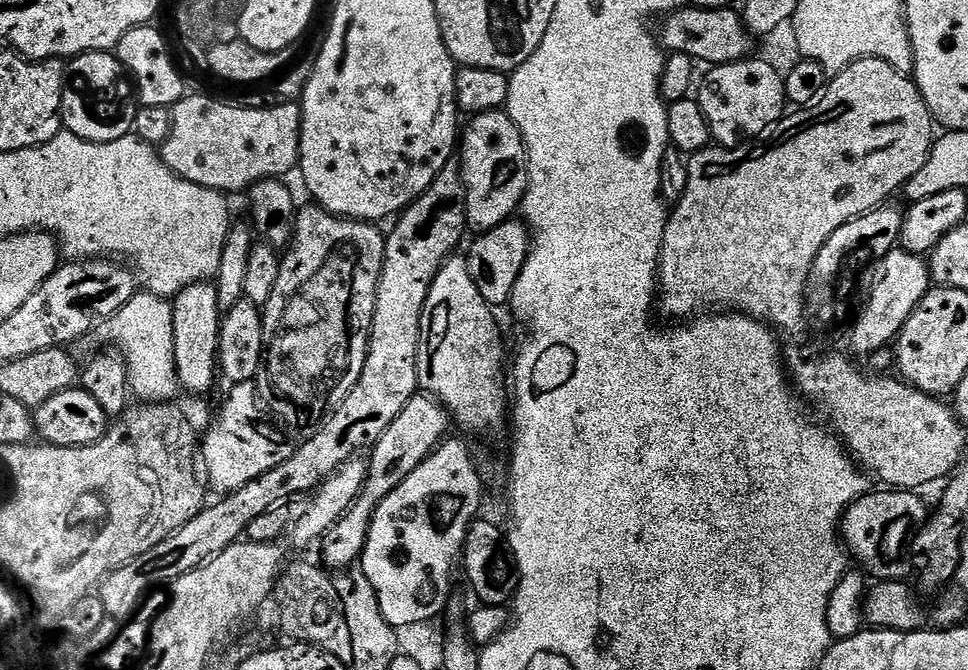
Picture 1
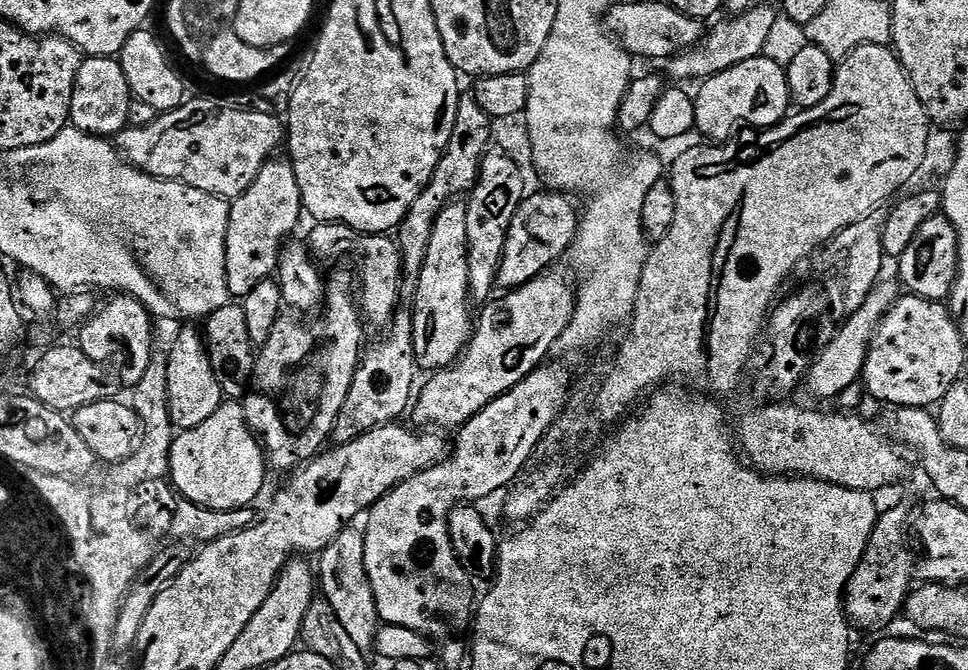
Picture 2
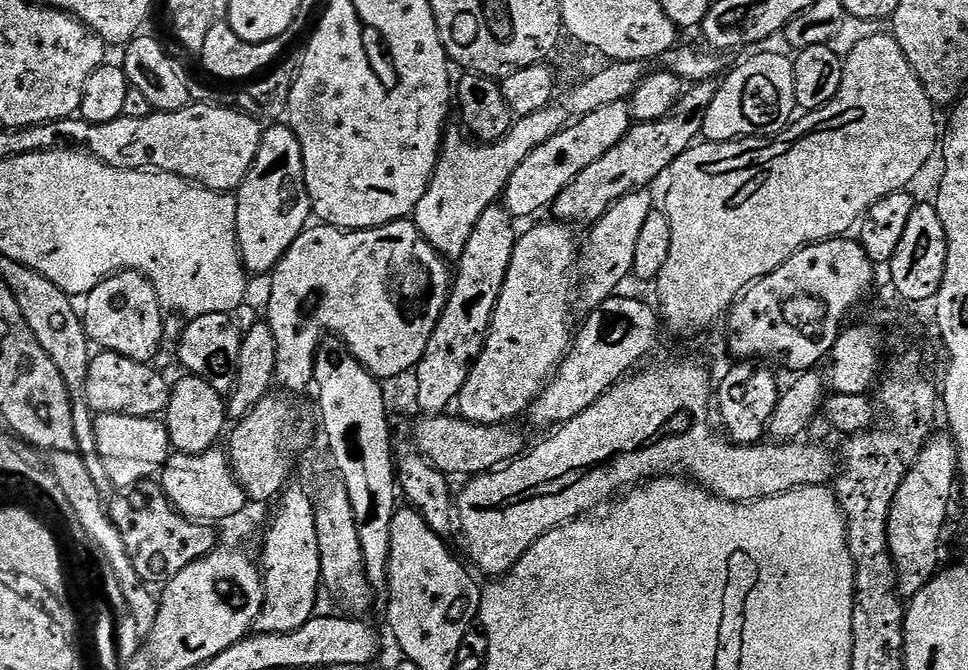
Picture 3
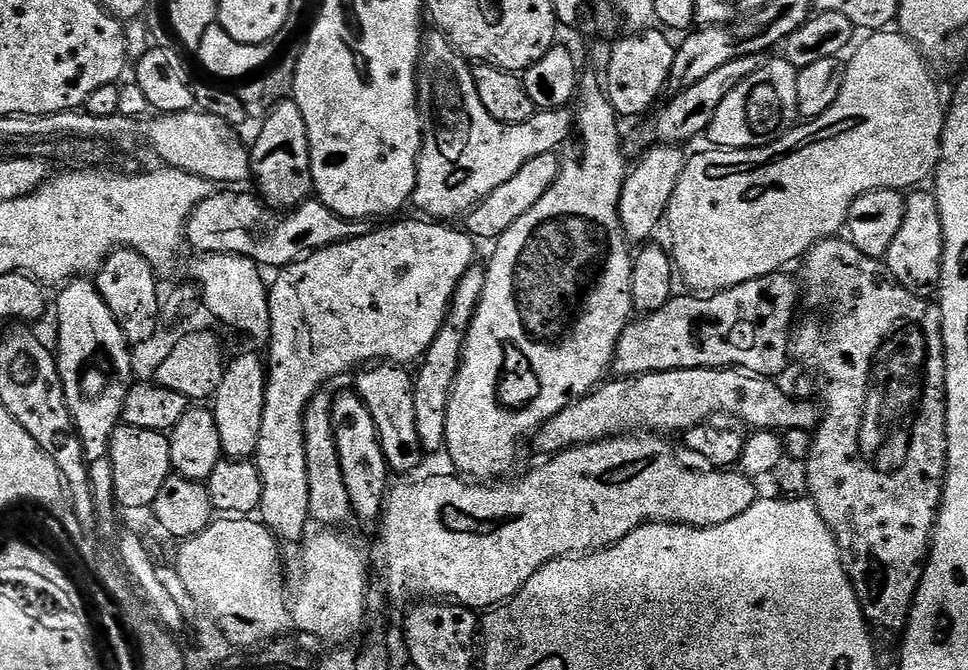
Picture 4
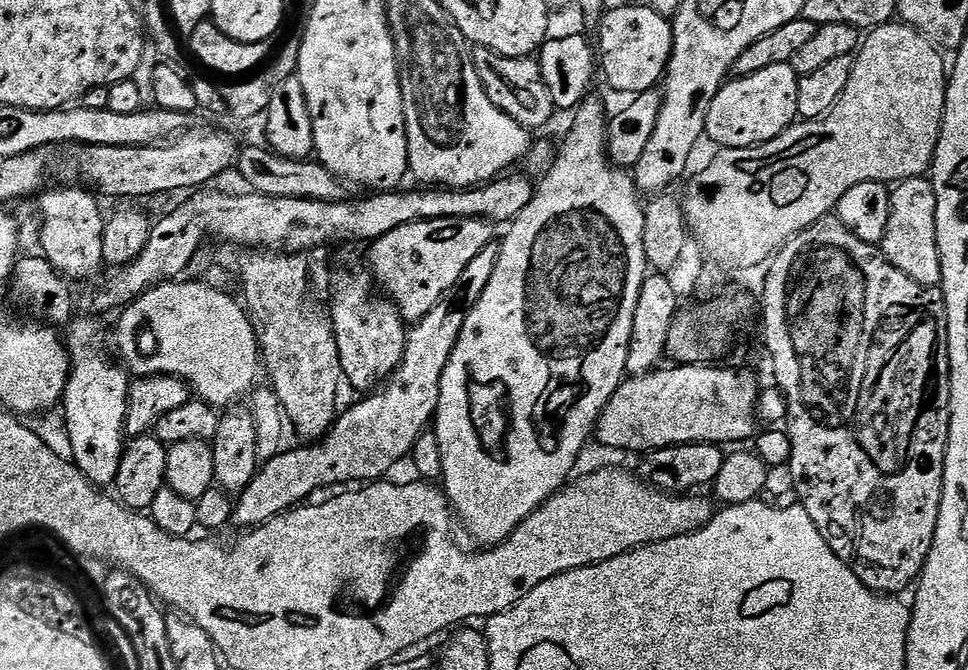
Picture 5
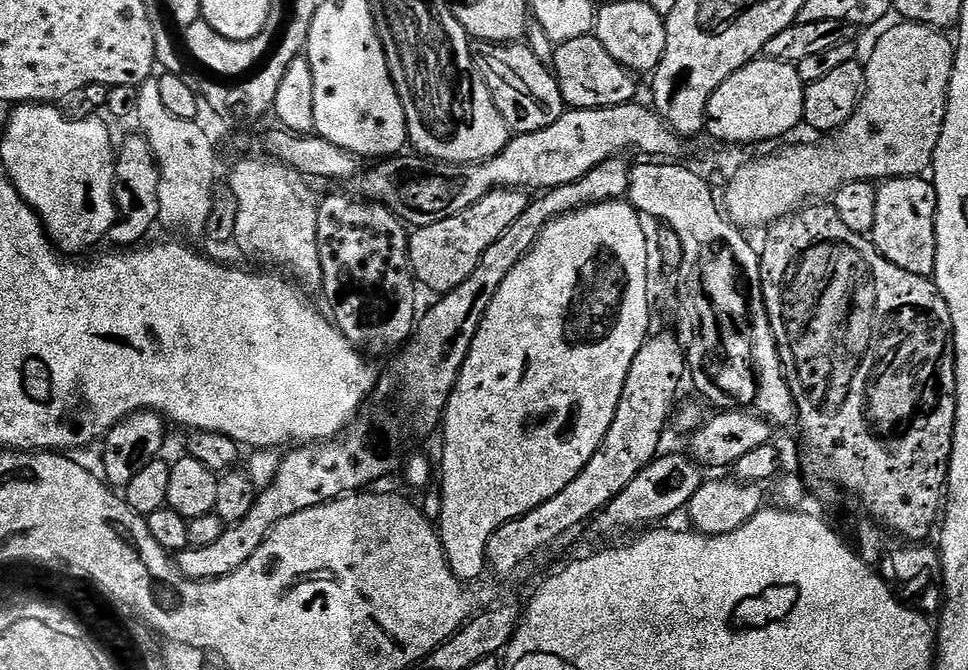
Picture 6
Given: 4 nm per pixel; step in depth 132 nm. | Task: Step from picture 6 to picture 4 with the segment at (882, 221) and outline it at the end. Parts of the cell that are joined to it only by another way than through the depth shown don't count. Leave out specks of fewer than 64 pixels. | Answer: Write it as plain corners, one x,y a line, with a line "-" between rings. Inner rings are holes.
912,190
907,193
904,205
906,214
902,218
902,226
898,229
898,235
894,242
890,242
890,250
886,257
886,267
892,273
903,288
924,290
920,288
935,289
940,282
942,270
942,258
944,257
944,231
942,230
942,214
938,210
935,191
920,192
924,190

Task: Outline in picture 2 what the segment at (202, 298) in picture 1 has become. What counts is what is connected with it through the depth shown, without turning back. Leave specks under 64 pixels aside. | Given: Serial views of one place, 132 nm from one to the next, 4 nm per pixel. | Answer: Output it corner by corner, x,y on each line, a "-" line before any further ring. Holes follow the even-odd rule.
184,326
176,336
172,348
168,352
168,369
166,370
166,382
168,383
168,409
173,425
183,430
202,426
214,410
225,403
224,391
218,386
218,378
214,378
214,370
210,366
208,348
204,345
204,337
195,327

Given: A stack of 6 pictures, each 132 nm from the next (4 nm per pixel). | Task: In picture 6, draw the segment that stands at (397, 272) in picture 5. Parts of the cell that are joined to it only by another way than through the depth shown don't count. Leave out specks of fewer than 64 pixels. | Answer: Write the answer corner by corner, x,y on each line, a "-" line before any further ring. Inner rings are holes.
496,188
478,202
474,202
474,206
470,206
442,222
434,222
430,226
415,229
408,238
408,263
412,265
413,277
419,283
421,280
430,291
436,292
435,294
449,292
450,289
457,288
459,284
466,282
469,274
480,264
484,251
495,240
502,238
504,231
527,210
530,200
529,197
524,196
527,195
515,188

